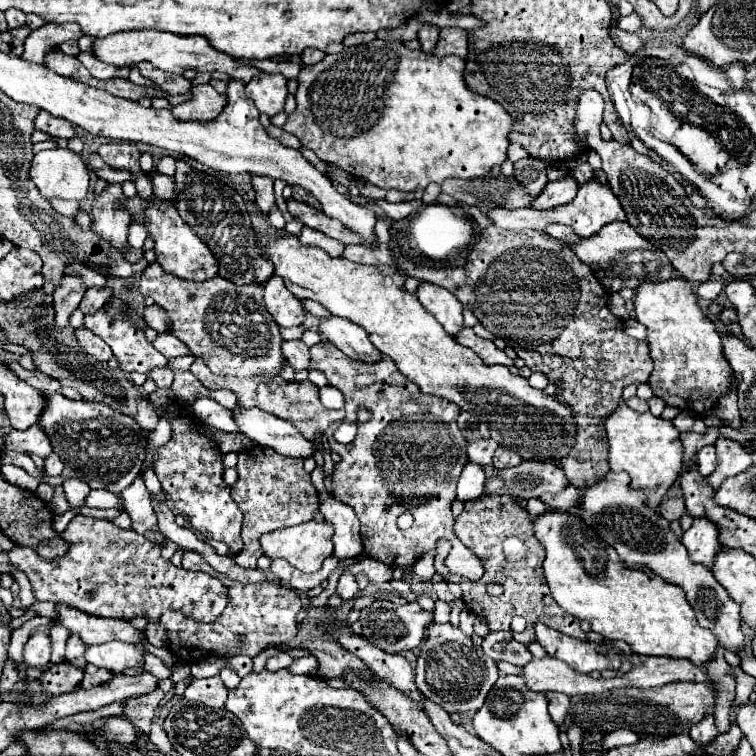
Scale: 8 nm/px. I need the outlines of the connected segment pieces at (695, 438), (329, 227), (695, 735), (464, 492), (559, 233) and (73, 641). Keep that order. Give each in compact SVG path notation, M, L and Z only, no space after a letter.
M681 432L681 442L685 448L685 462L689 462L689 458L693 458L701 446L715 444L715 440L709 440L707 434L697 434L697 432Z
M293 198L287 200L287 210L293 218L299 218L305 226L315 228L343 244L363 244L363 240L359 240L359 236L355 236L355 232L351 232L345 224L339 224L337 220L331 220L327 214L323 214L321 210L303 204L303 202L295 202Z
M707 716L705 720L701 720L689 732L689 736L691 736L691 740L695 740L695 744L709 744L717 734L719 732L715 728L715 718L713 716Z
M467 462L457 482L457 500L459 502L477 500L479 496L483 496L483 486L485 486L483 468L479 468L479 464Z
M559 223L548 226L544 232L549 236L557 238L567 244L574 244L581 240L581 238L577 236L570 227Z
M71 634L69 640L67 640L67 662L79 666L79 668L85 668L87 666L87 660L85 660L85 644L83 640L79 640L79 636Z

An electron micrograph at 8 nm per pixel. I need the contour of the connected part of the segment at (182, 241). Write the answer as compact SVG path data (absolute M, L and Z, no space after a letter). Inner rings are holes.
M139 196L129 198L125 202L125 208L131 212L133 218L143 218L145 226L149 230L149 234L155 240L155 254L157 254L157 262L161 264L161 268L169 274L175 274L183 280L191 280L191 282L203 282L207 278L217 276L217 260L211 254L211 250L207 248L207 244L181 220L177 208L169 202L163 200L149 200L143 202Z

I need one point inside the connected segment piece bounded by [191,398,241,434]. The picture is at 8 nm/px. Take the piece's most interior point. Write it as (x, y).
(208, 411)

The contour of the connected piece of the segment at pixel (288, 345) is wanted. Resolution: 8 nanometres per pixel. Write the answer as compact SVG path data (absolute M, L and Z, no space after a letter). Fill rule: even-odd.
M285 340L281 344L281 352L295 370L309 368L309 348L301 340Z

